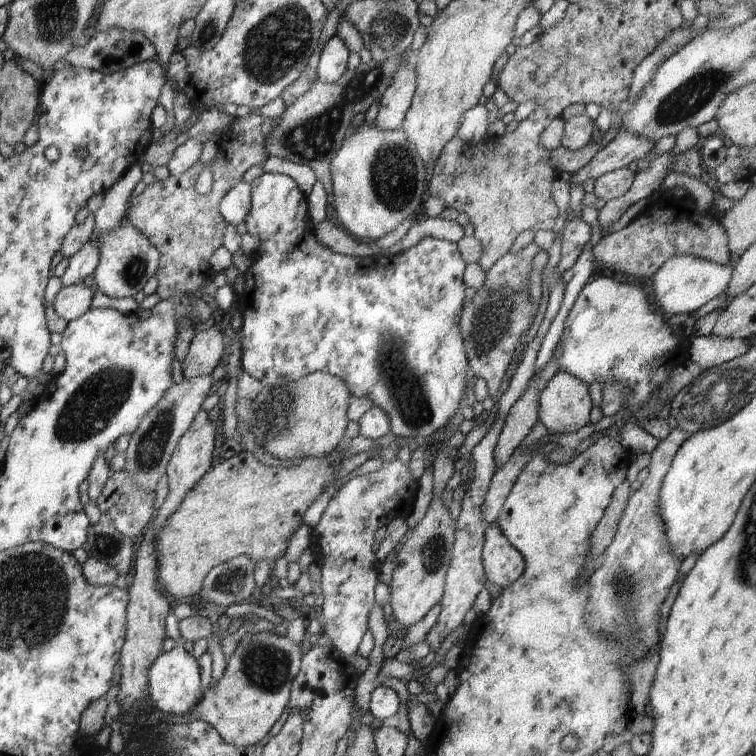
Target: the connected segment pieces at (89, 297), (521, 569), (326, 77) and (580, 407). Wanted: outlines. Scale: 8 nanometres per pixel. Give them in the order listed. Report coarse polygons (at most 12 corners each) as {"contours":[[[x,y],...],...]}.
{"contours":[[[79,283],[62,287],[53,302],[70,323],[91,310],[92,290]],[[496,523],[481,558],[488,585],[506,589],[525,572],[524,558]],[[333,37],[325,44],[317,78],[336,83],[348,71],[350,52]],[[561,371],[546,384],[539,422],[549,434],[585,428],[588,386]]]}

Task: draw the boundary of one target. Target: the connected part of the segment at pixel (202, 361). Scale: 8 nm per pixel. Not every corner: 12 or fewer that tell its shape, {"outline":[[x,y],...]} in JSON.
{"outline":[[216,326],[196,332],[182,363],[185,379],[210,375],[224,353]]}

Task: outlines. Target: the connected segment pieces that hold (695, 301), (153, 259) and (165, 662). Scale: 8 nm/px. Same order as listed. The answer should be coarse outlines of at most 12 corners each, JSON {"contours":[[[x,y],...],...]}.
{"contours":[[[693,255],[652,276],[667,317],[694,314],[723,296],[733,268]],[[128,221],[91,235],[94,280],[110,298],[134,297],[160,254]],[[180,638],[147,674],[148,702],[186,714],[202,698],[197,660]]]}

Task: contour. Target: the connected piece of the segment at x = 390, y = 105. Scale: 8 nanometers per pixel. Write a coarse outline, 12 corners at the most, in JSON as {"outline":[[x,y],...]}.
{"outline":[[405,64],[380,99],[374,125],[401,128],[415,92]]}

